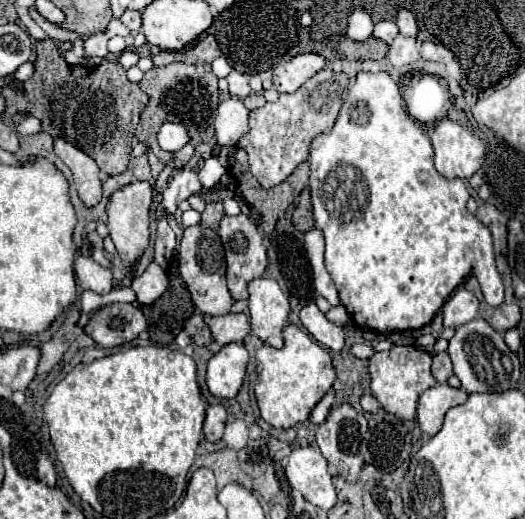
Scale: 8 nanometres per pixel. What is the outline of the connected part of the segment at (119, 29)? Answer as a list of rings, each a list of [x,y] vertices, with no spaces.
[[[112,18],[110,24],[108,24],[108,28],[97,34],[102,34],[102,36],[106,36],[106,40],[110,40],[110,38],[116,36],[116,34],[128,34],[128,32],[130,32],[130,30],[128,30],[128,28],[126,28],[118,18]]]

